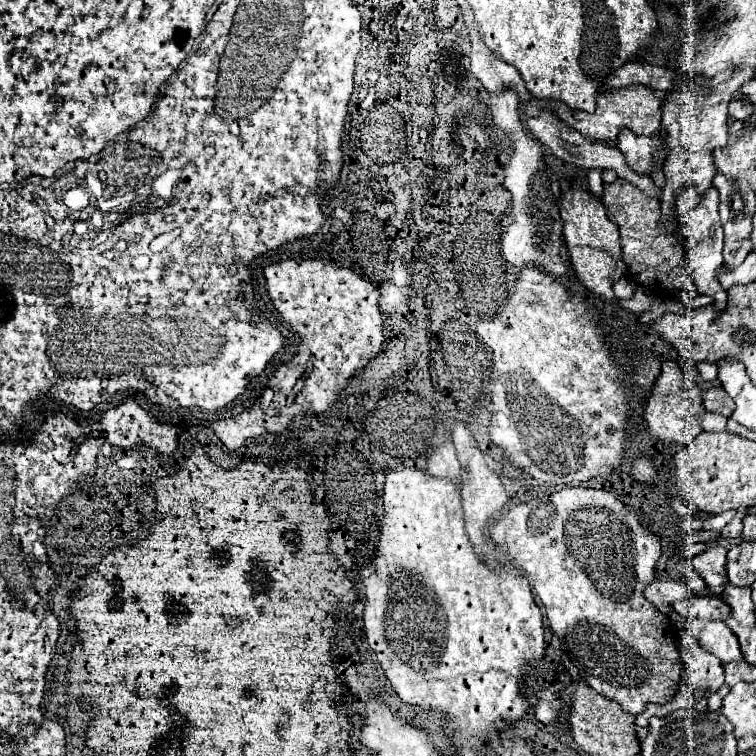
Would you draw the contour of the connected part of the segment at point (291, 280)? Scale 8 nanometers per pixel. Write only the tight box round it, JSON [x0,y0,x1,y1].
[263,259,383,415]

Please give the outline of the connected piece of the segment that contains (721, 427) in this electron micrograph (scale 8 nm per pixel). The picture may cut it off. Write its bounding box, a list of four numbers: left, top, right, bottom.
[703,411,727,431]

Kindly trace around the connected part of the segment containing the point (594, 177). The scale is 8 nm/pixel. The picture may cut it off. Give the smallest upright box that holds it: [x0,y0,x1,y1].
[587,169,603,195]

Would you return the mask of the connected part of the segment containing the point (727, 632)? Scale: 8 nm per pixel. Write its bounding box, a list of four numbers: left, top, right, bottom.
[689,619,743,665]

